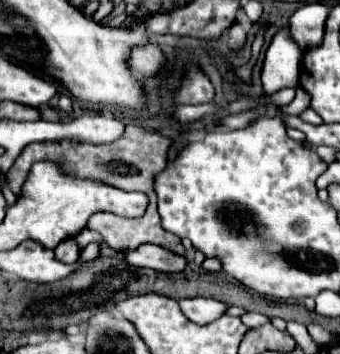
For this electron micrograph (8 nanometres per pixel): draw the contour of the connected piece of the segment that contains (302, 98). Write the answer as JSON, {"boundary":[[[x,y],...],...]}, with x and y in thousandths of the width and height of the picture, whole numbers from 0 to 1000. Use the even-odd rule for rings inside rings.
{"boundary":[[[876,251],[865,285],[859,285],[853,297],[841,297],[841,302],[824,302],[824,319],[835,319],[835,325],[876,325],[876,319],[888,319],[894,308],[906,308],[906,297],[912,297],[906,263],[888,257],[888,251]]]}

